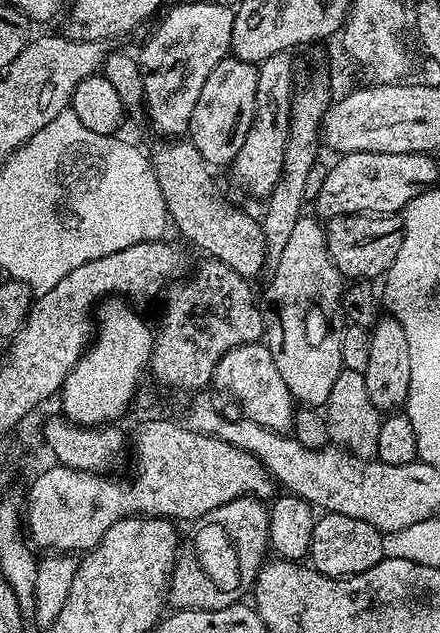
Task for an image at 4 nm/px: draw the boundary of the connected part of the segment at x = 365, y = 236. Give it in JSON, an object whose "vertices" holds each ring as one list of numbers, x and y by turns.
{"vertices":[[345,214,339,218,329,219,324,226,326,232,326,247,328,248,328,256,332,260,332,264,336,264,338,271,342,273,343,279,346,280,378,280,385,275,388,268,392,268,392,260,396,260,396,256,402,252,402,223,394,216,375,216,373,214]]}

